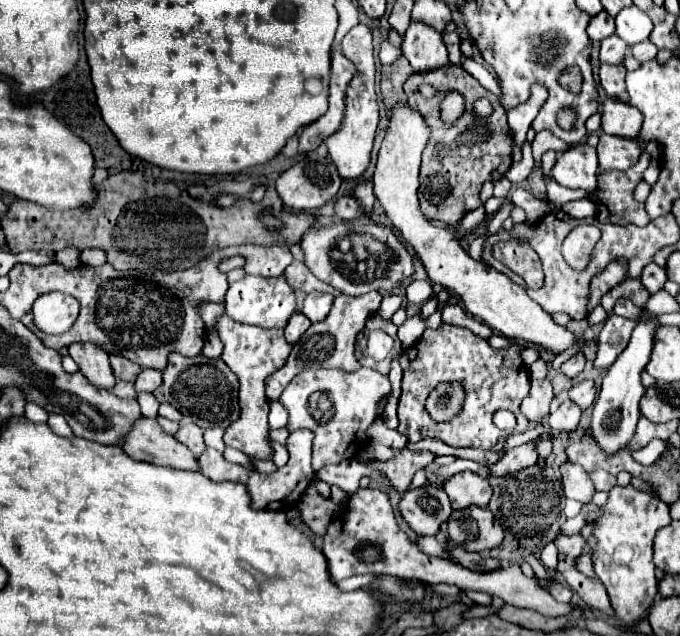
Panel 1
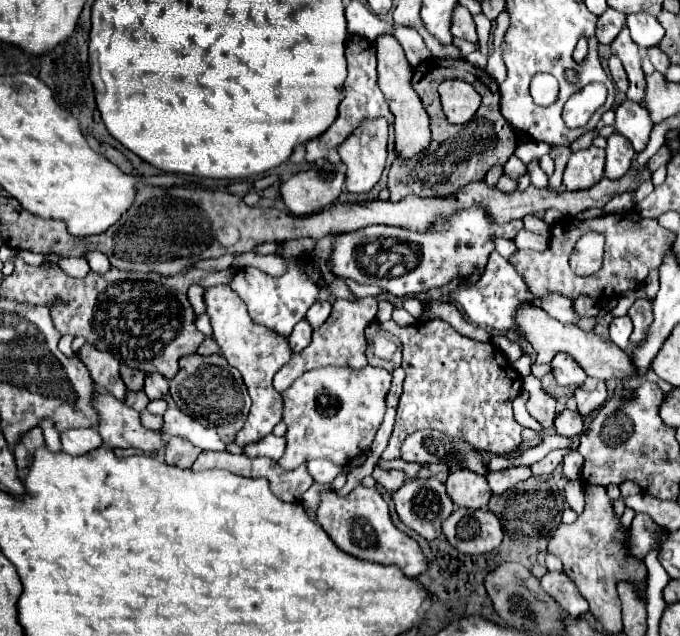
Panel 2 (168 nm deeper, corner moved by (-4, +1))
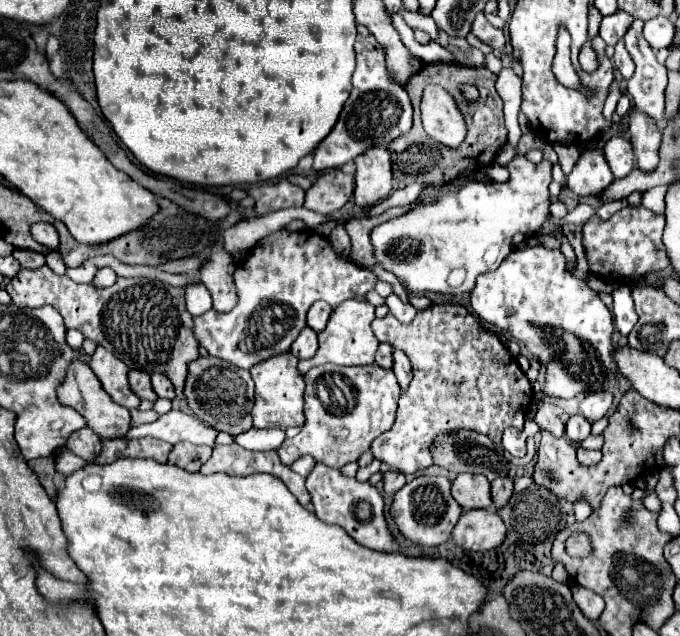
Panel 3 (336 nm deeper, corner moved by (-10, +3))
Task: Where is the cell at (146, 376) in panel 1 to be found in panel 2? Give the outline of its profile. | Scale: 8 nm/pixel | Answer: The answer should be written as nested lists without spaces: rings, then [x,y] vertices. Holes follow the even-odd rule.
[[[148,374],[146,384],[144,384],[144,392],[150,400],[164,398],[168,394],[168,380],[162,378],[160,374]]]

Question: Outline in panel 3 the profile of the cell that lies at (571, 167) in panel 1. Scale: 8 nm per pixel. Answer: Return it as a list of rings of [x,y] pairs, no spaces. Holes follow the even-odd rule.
[[[586,150],[576,162],[576,168],[572,168],[570,172],[568,188],[576,196],[584,198],[584,196],[600,194],[612,180],[614,176],[604,160],[602,150]]]

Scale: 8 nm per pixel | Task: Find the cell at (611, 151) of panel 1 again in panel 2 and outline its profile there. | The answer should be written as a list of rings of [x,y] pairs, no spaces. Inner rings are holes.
[[[612,134],[608,138],[608,146],[606,146],[606,168],[604,174],[612,180],[620,178],[630,166],[632,166],[632,158],[634,158],[634,148],[630,146],[630,142],[626,142],[626,138],[622,138],[620,134]]]

